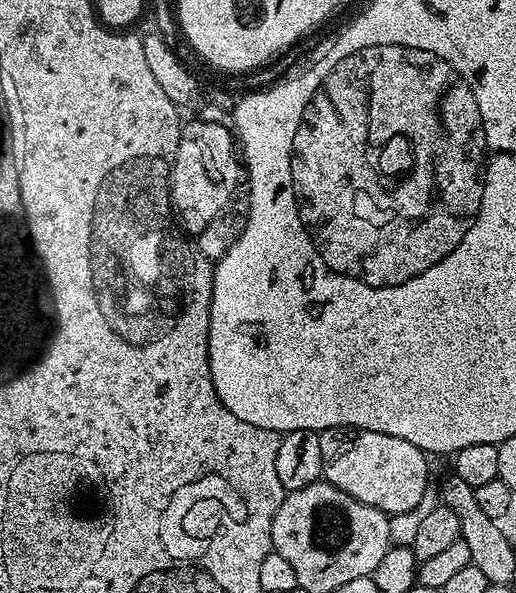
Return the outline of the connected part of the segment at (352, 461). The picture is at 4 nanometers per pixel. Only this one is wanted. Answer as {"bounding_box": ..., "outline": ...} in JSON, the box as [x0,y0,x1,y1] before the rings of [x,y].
{"bounding_box":[318,426,429,515],"outline":[[[334,426],[318,431],[321,440],[322,477],[329,484],[349,492],[353,500],[369,504],[387,515],[409,512],[421,504],[421,496],[429,493],[427,486],[428,455],[409,440],[389,436],[385,432],[369,432]]]}

